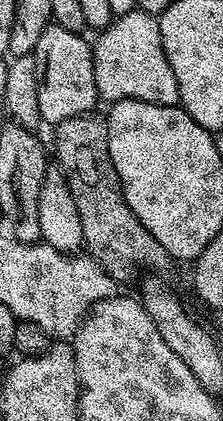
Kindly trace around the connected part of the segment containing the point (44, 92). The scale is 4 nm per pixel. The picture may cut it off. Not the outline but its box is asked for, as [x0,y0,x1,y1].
[34,24,100,124]

